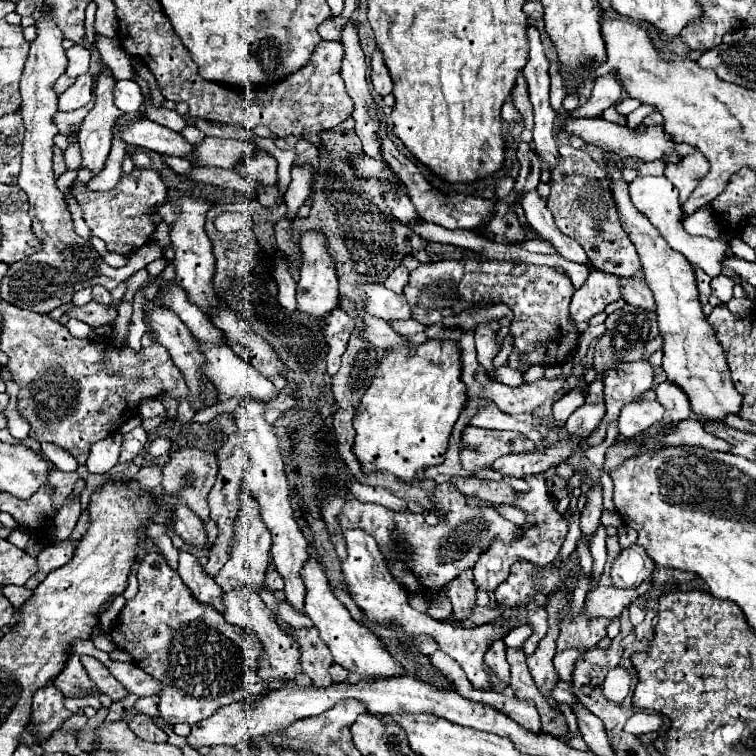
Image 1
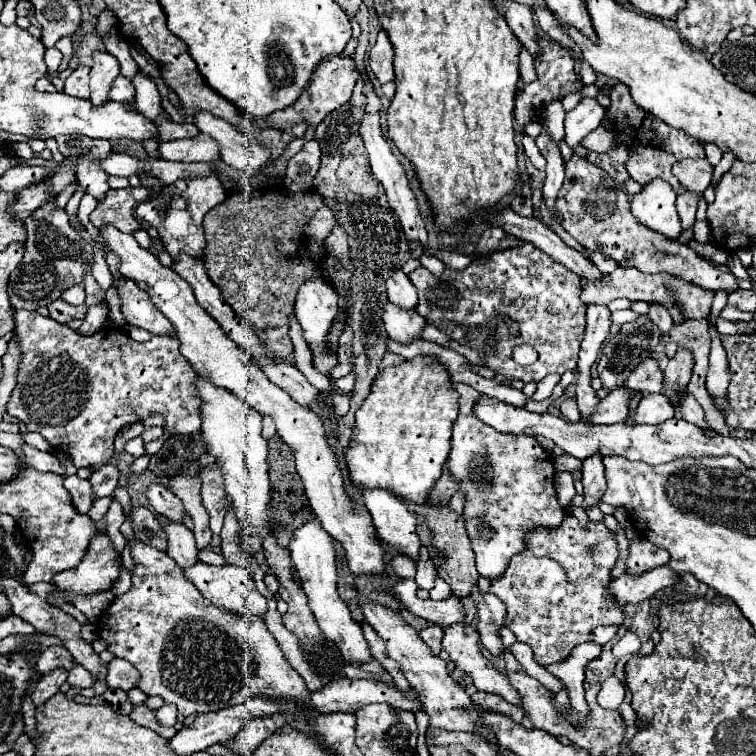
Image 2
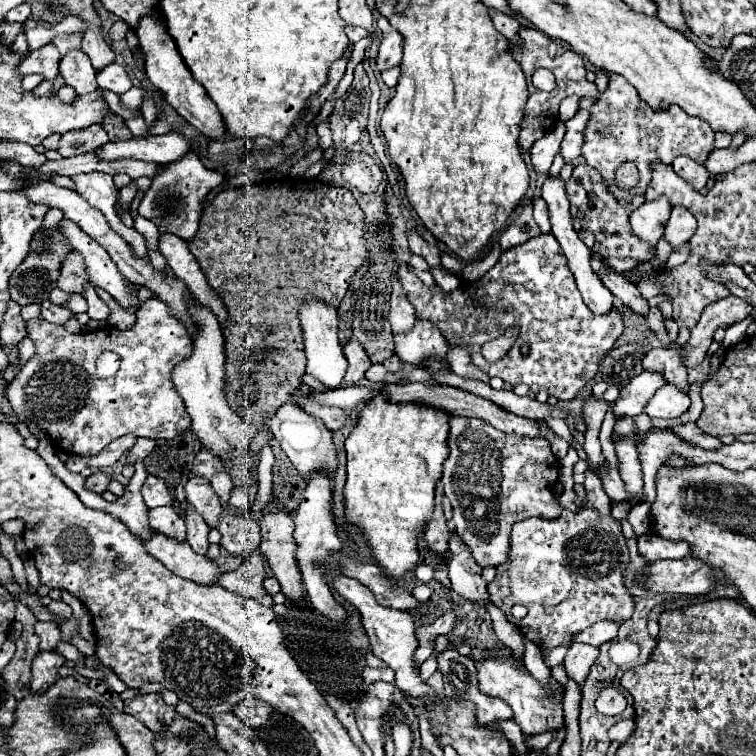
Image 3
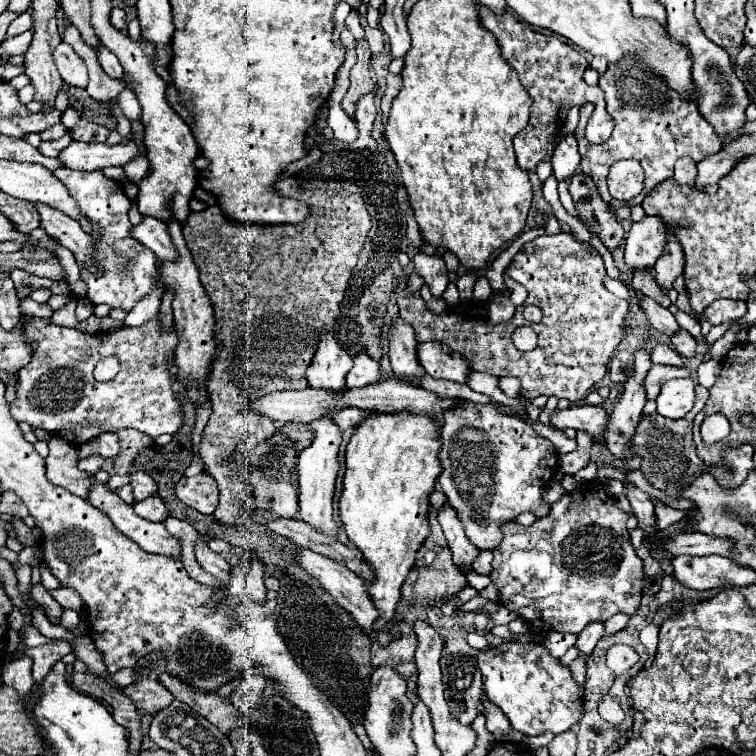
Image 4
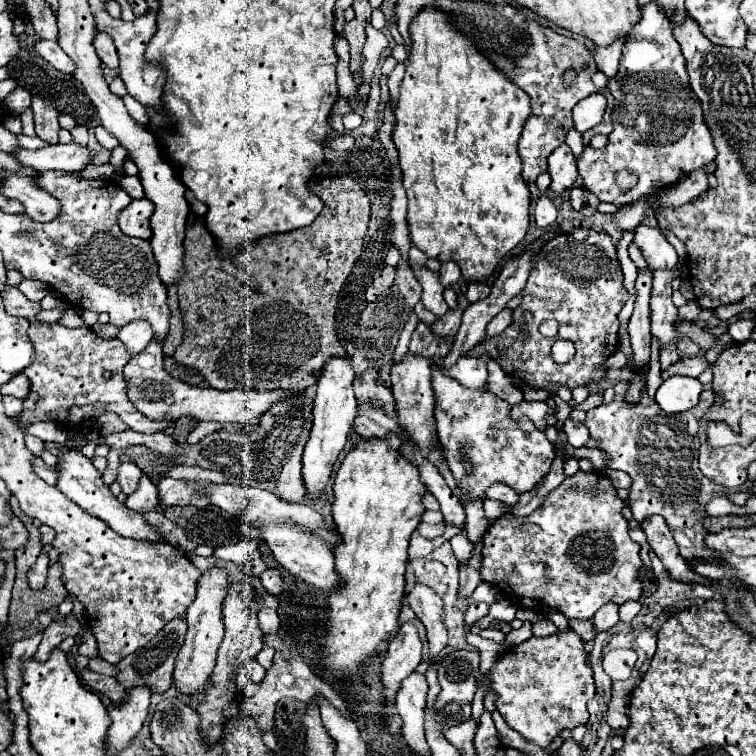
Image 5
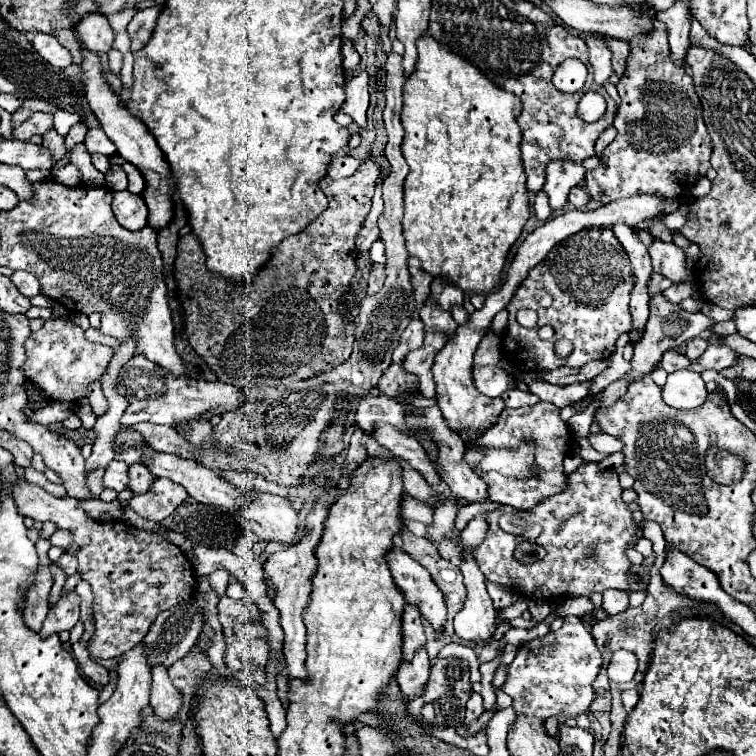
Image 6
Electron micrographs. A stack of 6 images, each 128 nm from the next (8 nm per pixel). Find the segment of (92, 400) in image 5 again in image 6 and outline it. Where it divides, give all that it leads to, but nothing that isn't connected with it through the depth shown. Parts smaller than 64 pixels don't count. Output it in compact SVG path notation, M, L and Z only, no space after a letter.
M46 320L38 332L30 334L24 348L28 356L24 364L26 378L36 382L52 400L64 402L76 402L86 396L86 386L102 376L114 352L110 346L88 342L84 330L72 320Z

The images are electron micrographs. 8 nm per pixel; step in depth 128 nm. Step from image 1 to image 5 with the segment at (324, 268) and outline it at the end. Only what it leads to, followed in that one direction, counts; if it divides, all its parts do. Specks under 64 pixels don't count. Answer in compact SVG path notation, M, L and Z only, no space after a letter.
M332 358L326 362L318 384L316 384L316 398L314 398L314 422L312 422L312 432L310 440L306 442L304 456L302 456L302 472L304 472L304 484L306 490L312 498L318 498L322 490L326 488L334 462L338 460L340 452L344 450L348 442L348 432L352 430L354 418L356 418L356 398L352 392L352 380L354 372L348 360L344 358Z

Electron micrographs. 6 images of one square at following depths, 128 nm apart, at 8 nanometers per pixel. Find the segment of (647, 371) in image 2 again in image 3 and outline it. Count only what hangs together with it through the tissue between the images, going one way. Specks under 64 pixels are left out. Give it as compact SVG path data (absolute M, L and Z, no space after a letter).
M652 348L644 360L644 370L656 370L666 376L670 384L678 384L680 388L688 388L686 380L686 364L684 352L680 348Z

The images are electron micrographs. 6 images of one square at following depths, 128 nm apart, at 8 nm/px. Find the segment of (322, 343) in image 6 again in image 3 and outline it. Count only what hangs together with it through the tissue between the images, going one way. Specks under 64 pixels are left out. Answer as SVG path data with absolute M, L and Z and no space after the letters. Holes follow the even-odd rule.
M284 178L284 180L274 180L268 182L266 186L254 186L250 190L224 190L220 192L212 204L202 212L200 218L200 226L196 236L188 242L190 252L194 254L194 258L198 260L208 284L212 286L212 290L216 292L216 296L222 298L226 312L228 312L228 320L222 324L222 334L224 334L224 350L226 350L226 376L224 376L224 384L226 384L226 400L230 404L232 410L236 410L236 414L240 414L246 420L252 420L256 424L256 436L254 436L254 456L260 454L262 446L266 446L272 440L272 434L268 432L268 416L272 416L272 412L288 398L292 398L292 392L296 392L296 388L302 384L302 374L306 368L306 356L304 356L304 338L300 332L300 318L298 312L300 308L312 298L320 298L324 300L328 306L338 308L340 300L344 298L348 284L350 284L350 276L356 272L356 268L366 260L366 214L360 208L360 204L356 202L356 198L352 196L352 192L348 188L336 188L330 184L320 182L318 178L314 180L304 180L304 178ZM250 482L244 488L234 488L228 500L228 508L224 510L218 522L218 532L222 534L220 546L234 554L243 555L245 559L258 550L260 546L260 528L252 516L252 502L258 494L258 482Z

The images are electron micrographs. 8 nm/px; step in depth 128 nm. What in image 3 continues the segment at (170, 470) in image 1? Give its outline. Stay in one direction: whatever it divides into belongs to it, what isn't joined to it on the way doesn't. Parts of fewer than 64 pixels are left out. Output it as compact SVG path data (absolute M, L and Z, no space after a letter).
M188 506L184 522L186 522L186 528L188 528L188 536L186 536L188 544L192 546L192 550L196 554L206 556L206 550L208 550L208 544L210 544L208 542L210 526L204 522L204 518L200 518L200 514L192 506Z

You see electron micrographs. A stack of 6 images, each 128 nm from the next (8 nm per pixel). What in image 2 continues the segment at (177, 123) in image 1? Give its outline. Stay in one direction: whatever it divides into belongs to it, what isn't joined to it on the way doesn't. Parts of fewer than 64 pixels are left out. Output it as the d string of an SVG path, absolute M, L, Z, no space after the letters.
M136 74L136 78L132 80L134 88L136 88L136 106L138 110L146 116L146 118L156 118L160 112L162 112L162 106L160 106L160 92L156 88L156 84L142 76L142 74Z

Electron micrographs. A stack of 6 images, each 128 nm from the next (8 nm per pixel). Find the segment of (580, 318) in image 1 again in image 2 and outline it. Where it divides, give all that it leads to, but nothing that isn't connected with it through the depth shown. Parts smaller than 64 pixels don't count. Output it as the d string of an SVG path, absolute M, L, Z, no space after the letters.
M618 268L616 272L608 274L604 280L590 280L582 286L582 302L584 304L608 304L614 298L628 298L628 300L646 300L646 302L658 302L668 308L672 314L674 324L682 324L684 320L700 320L710 314L714 294L712 290L704 290L696 284L688 284L684 278L658 272L658 274L644 274L638 268Z

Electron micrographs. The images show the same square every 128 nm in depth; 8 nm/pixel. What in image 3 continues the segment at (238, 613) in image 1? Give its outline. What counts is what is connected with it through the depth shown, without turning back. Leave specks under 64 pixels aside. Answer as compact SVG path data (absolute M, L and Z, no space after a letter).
M152 530L152 536L148 540L142 540L142 544L154 558L158 558L166 568L182 578L206 586L220 576L218 566L212 560L196 554L188 542L178 542L164 536L162 532Z

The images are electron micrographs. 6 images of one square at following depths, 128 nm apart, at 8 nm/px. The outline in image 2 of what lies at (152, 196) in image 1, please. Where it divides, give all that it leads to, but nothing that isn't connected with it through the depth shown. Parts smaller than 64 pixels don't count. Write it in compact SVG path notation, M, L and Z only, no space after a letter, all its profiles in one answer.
M146 186L136 188L122 188L122 190L110 190L104 200L98 202L94 212L90 214L90 222L100 228L104 224L112 224L122 232L132 232L140 228L138 220L134 220L134 206L144 202L150 196L150 190Z

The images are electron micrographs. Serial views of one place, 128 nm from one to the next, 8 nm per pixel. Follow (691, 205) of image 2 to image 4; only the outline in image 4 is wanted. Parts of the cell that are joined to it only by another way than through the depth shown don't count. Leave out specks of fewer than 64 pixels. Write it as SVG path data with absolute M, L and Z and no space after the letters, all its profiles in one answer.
M668 236L668 246L660 260L654 264L654 276L660 284L660 290L666 294L674 280L684 274L684 252L680 248L680 242L674 236Z

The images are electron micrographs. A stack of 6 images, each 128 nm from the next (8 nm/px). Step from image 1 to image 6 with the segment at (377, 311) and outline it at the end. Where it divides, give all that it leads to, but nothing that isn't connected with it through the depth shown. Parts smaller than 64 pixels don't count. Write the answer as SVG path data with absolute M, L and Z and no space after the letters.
M474 366L474 382L482 394L492 398L502 396L506 388L518 388L518 380L498 366Z

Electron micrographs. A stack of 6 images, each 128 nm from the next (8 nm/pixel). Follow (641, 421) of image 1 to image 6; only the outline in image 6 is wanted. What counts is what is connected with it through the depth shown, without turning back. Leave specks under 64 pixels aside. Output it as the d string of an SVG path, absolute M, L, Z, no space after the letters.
M690 368L676 370L668 374L668 380L662 388L662 398L672 408L698 408L704 404L708 396L706 384L698 372L692 372Z

